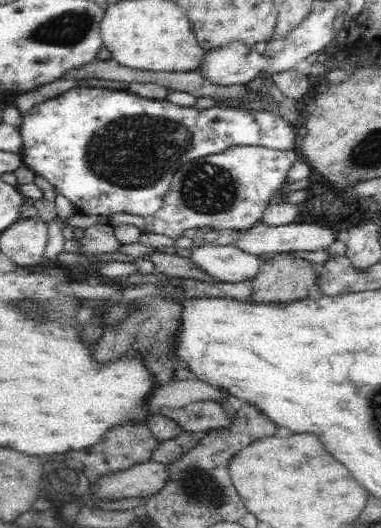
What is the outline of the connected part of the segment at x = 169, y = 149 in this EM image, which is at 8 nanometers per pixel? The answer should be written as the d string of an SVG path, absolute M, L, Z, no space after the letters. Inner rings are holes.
M77 86L73 89L63 91L61 95L47 99L43 103L38 103L23 117L18 131L22 137L23 145L20 149L20 156L22 163L25 167L42 175L56 187L56 191L68 199L83 215L101 215L112 216L117 213L128 213L133 216L145 217L153 215L154 212L161 209L166 191L169 189L171 177L175 175L177 168L183 163L197 159L198 157L204 158L206 155L213 155L221 153L231 146L259 146L275 149L277 151L295 151L299 149L299 135L297 128L292 126L289 122L285 121L277 111L243 111L240 108L233 107L211 107L199 111L193 106L180 107L176 106L169 100L155 100L143 99L141 97L128 93L127 90L112 90L110 88L87 88Z

